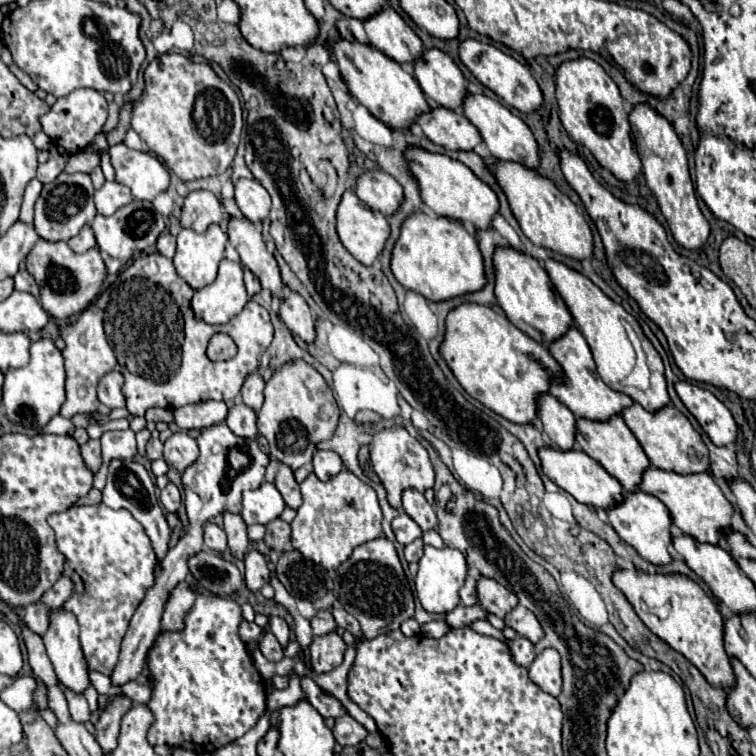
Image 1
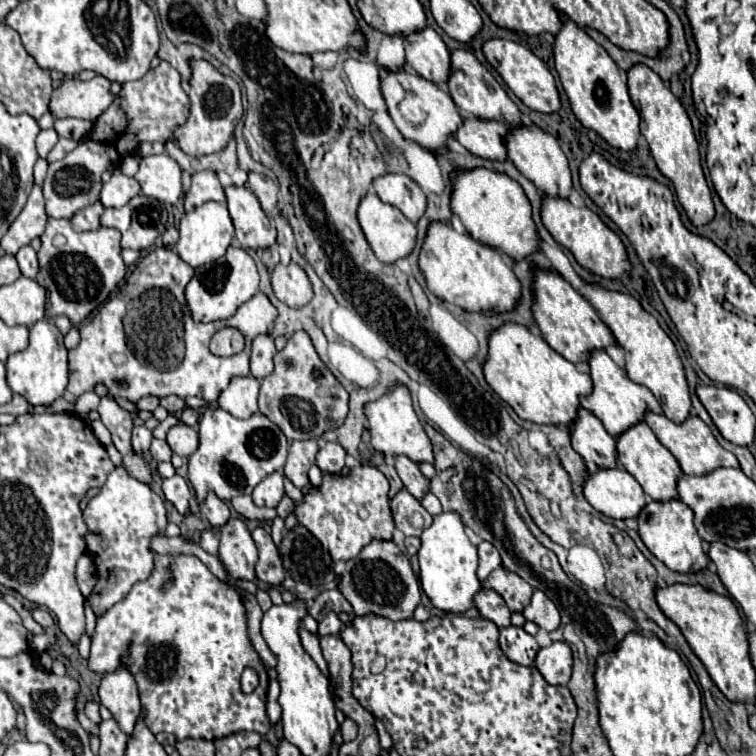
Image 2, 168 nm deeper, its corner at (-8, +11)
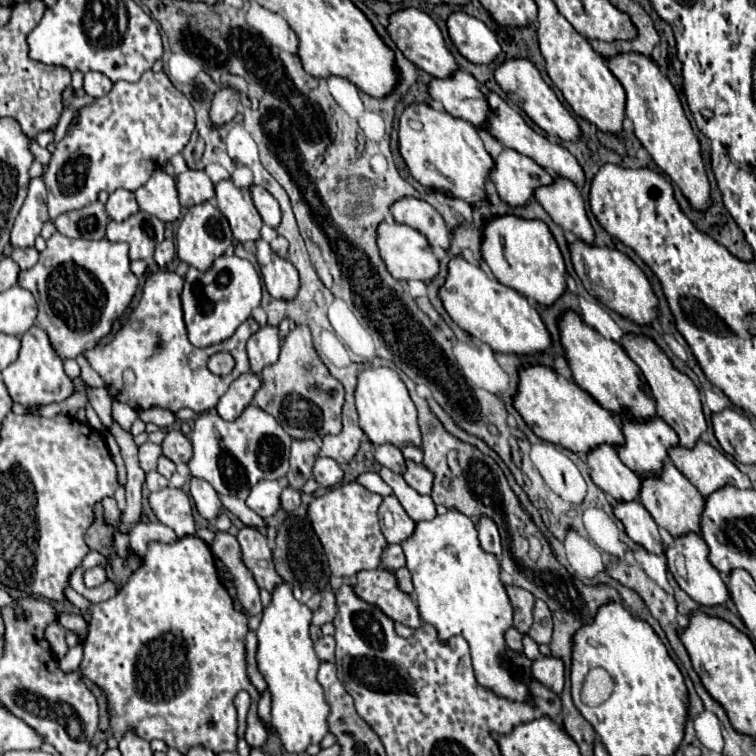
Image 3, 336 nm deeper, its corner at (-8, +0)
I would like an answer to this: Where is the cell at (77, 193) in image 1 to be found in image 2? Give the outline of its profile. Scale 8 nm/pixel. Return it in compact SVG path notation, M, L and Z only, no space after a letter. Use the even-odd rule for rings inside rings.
M160 61L158 67L150 69L142 79L122 83L120 93L114 97L112 105L100 113L94 121L92 131L78 143L76 149L66 153L64 159L54 161L48 165L48 173L44 179L44 199L46 199L46 213L48 217L64 217L70 219L76 211L92 205L98 199L102 181L100 175L116 167L114 161L124 157L124 151L118 151L118 143L132 143L140 145L142 141L162 141L166 143L172 139L174 129L184 125L190 115L190 101L182 89L182 81L178 71Z

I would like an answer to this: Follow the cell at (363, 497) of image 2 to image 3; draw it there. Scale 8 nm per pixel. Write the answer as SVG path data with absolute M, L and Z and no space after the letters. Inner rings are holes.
M348 482L340 488L330 488L324 496L316 498L308 506L308 520L322 542L334 576L354 576L360 570L374 570L380 566L380 552L384 552L388 546L378 526L376 512L380 502L380 494L366 490L358 482Z

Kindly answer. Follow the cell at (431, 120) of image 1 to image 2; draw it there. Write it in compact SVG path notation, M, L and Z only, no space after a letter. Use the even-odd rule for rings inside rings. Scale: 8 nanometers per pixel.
M466 119L458 129L456 139L474 155L490 161L506 161L506 137L510 135L508 125L500 121Z

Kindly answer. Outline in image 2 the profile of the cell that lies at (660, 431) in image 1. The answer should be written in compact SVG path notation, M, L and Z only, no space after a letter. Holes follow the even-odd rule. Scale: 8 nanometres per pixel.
M646 413L646 425L654 431L658 441L678 459L684 475L706 475L718 467L736 467L736 469L740 467L738 459L716 441L716 437L708 429L708 425L696 415L688 417L688 421L684 421L682 425L676 425L668 417L660 417L656 413Z

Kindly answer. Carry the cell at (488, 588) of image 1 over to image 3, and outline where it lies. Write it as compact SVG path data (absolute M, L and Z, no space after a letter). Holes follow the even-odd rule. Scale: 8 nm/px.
M506 586L508 598L514 606L514 628L522 634L528 632L532 624L532 608L534 608L534 596L518 586Z

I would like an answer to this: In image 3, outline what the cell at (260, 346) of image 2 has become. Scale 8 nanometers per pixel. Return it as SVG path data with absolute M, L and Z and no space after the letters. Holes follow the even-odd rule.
M262 326L256 334L248 340L248 358L250 358L250 370L260 376L260 372L276 362L276 356L280 354L280 340L278 340L278 328L276 326Z

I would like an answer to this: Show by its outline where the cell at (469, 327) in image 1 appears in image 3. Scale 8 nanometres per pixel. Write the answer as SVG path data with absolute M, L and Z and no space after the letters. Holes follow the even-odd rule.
M528 364L518 368L518 386L514 394L514 408L520 412L532 432L552 444L560 444L580 456L588 454L602 442L620 444L624 440L618 420L602 408L576 382L560 376L544 364Z

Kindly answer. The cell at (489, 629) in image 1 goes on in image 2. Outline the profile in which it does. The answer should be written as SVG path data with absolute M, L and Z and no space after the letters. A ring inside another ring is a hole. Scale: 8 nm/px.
M514 625L500 629L498 643L510 661L518 665L526 665L526 667L534 663L534 657L540 649L532 635L528 635L522 627L514 627Z

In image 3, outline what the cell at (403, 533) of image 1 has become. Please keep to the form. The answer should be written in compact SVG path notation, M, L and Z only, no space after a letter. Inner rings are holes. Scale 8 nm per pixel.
M394 494L382 500L378 508L378 518L388 544L402 544L416 530L416 522L406 514L406 510Z

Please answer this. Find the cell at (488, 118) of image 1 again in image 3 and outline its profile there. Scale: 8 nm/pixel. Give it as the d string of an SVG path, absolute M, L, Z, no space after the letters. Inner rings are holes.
M554 176L552 184L536 188L534 198L562 230L572 232L586 242L594 242L594 230L586 216L584 200L572 180Z

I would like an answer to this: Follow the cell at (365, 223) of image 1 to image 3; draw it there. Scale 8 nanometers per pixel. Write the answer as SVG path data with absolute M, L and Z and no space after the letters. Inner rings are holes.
M382 220L376 228L376 244L380 250L380 256L388 268L388 272L396 280L430 280L438 274L438 258L432 254L432 248L428 240L416 232L414 228L398 222L386 222Z

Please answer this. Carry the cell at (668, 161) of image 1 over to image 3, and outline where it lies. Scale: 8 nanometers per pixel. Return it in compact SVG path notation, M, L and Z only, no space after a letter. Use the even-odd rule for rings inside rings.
M620 54L606 62L610 72L620 80L626 90L626 116L632 120L634 134L640 144L648 150L658 168L662 168L662 172L678 184L678 188L694 210L708 210L712 206L712 200L710 184L700 156L700 142L692 132L692 126L682 110L674 86L668 82L666 76L660 74L656 62L642 54Z

